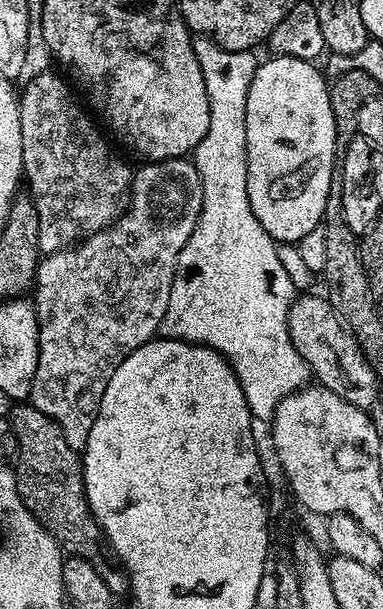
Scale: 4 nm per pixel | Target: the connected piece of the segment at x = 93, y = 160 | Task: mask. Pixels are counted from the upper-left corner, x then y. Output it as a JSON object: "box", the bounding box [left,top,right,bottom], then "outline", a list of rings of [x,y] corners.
{"box":[18,70,132,253],"outline":[[[49,70],[29,80],[23,91],[21,88],[18,104],[22,138],[22,174],[25,186],[30,186],[28,194],[36,205],[36,217],[40,217],[38,250],[42,253],[64,251],[75,246],[86,236],[109,227],[118,218],[120,208],[127,202],[132,178],[132,167],[106,144],[107,136],[98,132],[99,124],[94,124],[86,116],[87,108],[82,108],[74,100],[74,95],[70,92],[71,84],[61,74],[54,74],[53,70]]]}

